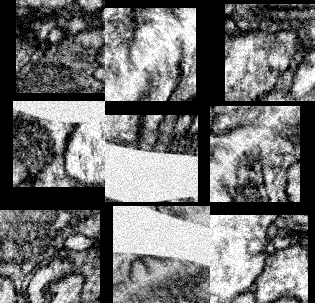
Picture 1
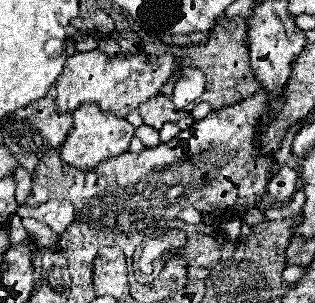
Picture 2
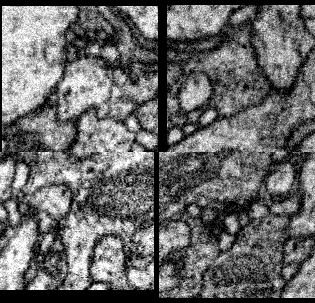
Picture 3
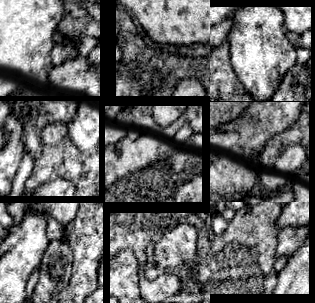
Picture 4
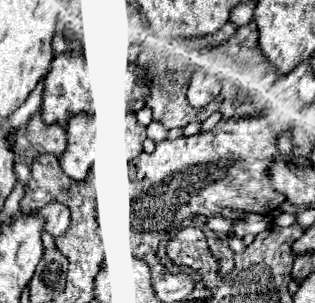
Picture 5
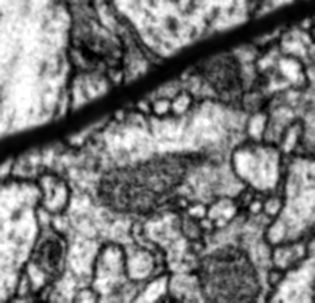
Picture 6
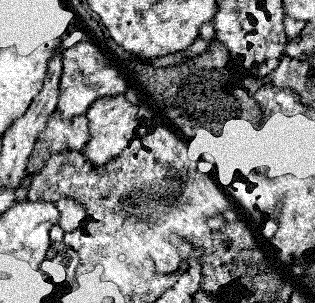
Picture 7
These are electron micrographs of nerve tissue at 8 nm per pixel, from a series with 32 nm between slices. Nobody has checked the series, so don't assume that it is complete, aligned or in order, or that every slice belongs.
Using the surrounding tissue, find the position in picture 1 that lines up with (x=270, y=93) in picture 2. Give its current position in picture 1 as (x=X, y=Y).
(x=157, y=73)

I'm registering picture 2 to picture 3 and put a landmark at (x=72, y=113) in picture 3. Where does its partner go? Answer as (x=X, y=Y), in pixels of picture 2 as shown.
(x=71, y=107)

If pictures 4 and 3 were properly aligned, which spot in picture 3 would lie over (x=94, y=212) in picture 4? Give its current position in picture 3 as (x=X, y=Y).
(x=87, y=210)

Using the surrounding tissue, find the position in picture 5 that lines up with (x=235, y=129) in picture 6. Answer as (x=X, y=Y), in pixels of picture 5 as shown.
(x=260, y=145)

